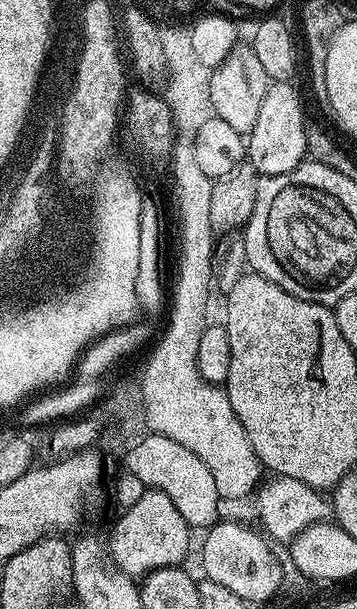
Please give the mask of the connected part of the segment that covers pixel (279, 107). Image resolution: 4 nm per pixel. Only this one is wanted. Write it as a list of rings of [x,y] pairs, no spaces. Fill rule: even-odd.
[[[273,81],[262,99],[262,108],[258,111],[258,120],[254,122],[254,131],[246,137],[246,161],[253,165],[260,177],[282,175],[294,171],[306,160],[308,144],[304,121],[304,105],[300,102],[300,93],[292,81]]]

